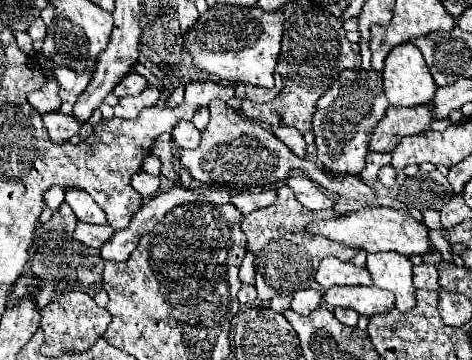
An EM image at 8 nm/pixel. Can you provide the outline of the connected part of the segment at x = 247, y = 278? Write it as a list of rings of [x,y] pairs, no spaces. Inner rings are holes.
[[[248,251],[242,265],[240,265],[240,281],[254,285],[254,275],[256,275],[254,273],[254,253]]]

